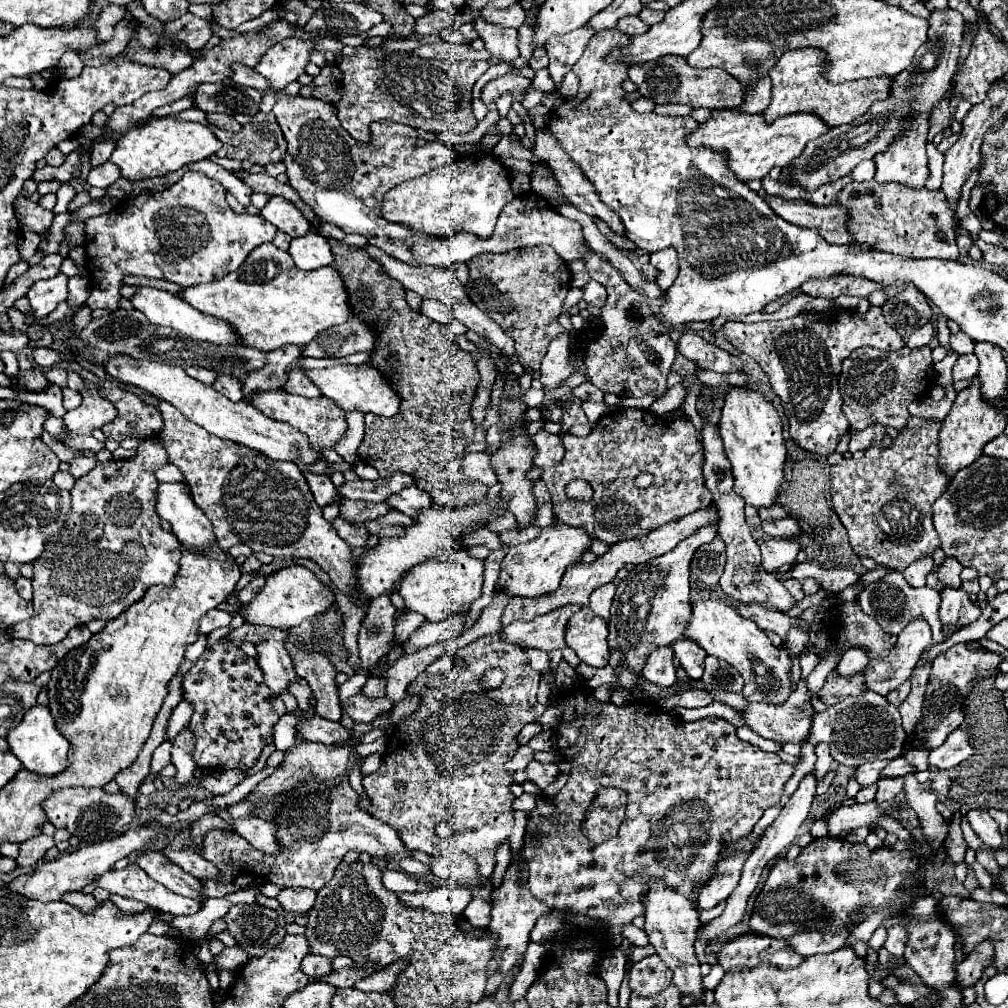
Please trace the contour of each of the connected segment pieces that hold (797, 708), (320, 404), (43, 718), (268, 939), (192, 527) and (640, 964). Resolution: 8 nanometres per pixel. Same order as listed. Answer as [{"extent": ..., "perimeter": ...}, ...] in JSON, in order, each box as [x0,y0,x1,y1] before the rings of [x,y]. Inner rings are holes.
[{"extent":[743,649,819,743],"perimeter":[[[805,649],[801,655],[799,655],[799,665],[801,665],[801,677],[797,681],[797,687],[795,691],[789,695],[789,699],[781,705],[771,705],[771,703],[751,703],[743,715],[747,719],[747,725],[749,729],[757,731],[761,737],[765,739],[773,739],[777,743],[805,743],[805,739],[809,739],[809,727],[813,723],[813,715],[809,715],[809,711],[813,711],[813,705],[811,705],[811,693],[807,689],[807,675],[815,669],[815,665],[819,663],[819,655],[815,655],[813,651]]]},{"extent":[251,391,347,453],"perimeter":[[[261,391],[257,397],[253,397],[251,405],[261,409],[267,417],[273,417],[275,421],[285,421],[291,427],[297,427],[297,431],[305,433],[309,437],[309,443],[313,443],[313,449],[323,453],[323,449],[333,449],[347,431],[347,419],[345,413],[333,403],[331,399],[325,399],[325,395],[319,395],[317,399],[305,399],[299,395],[289,395],[285,391]]]},{"extent":[7,705,69,775],"perimeter":[[[33,705],[25,713],[23,721],[13,731],[9,731],[7,743],[11,747],[11,753],[17,755],[17,759],[23,763],[27,771],[41,775],[55,775],[67,767],[69,741],[65,739],[65,735],[61,735],[61,731],[57,731],[57,725],[53,723],[53,717],[49,715],[49,709],[45,705]]]},{"extent":[223,903,285,957],"perimeter":[[[259,903],[233,905],[223,917],[229,933],[249,953],[249,957],[261,957],[267,949],[277,946],[285,937],[285,919]]]},{"extent":[157,483,217,551],"perimeter":[[[161,483],[157,491],[157,513],[173,525],[177,539],[191,551],[209,551],[217,545],[211,521],[193,503],[185,483]]]},{"extent":[629,953,673,997],"perimeter":[[[657,953],[643,957],[629,971],[631,995],[639,995],[639,997],[657,995],[671,985],[671,975],[673,973],[669,971],[669,967],[665,967],[665,963],[661,963]]]}]

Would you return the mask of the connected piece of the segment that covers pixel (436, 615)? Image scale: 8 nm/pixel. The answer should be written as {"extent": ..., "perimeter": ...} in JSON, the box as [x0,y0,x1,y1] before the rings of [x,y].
{"extent":[399,549,483,621],"perimeter":[[[457,549],[449,555],[449,561],[429,559],[429,563],[419,563],[401,581],[399,593],[403,595],[407,609],[417,611],[427,617],[427,621],[443,621],[449,615],[465,615],[473,601],[481,597],[483,587],[483,561],[469,555],[467,549]]]}

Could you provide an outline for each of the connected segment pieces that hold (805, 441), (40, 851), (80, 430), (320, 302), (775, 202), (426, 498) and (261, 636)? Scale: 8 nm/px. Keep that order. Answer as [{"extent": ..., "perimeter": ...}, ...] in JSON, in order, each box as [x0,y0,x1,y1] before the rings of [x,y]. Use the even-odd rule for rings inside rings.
[{"extent":[723,307,903,455],"perimeter":[[[869,307],[867,313],[851,309],[799,313],[787,319],[781,327],[773,327],[771,323],[727,321],[723,333],[735,349],[753,357],[769,375],[771,387],[781,399],[789,419],[791,439],[815,455],[829,455],[835,451],[841,435],[849,429],[837,389],[841,361],[857,347],[869,345],[879,351],[897,351],[903,347],[901,335],[885,323],[879,307]]]},{"extent":[17,835,55,867],"perimeter":[[[39,835],[39,837],[33,837],[25,843],[21,843],[19,847],[21,847],[21,853],[17,857],[17,865],[19,867],[33,867],[39,859],[43,859],[47,849],[55,847],[55,841],[53,841],[53,837]]]},{"extent":[63,389,117,435],"perimeter":[[[83,389],[81,395],[81,407],[67,411],[63,417],[71,435],[89,435],[93,429],[99,429],[117,417],[117,409],[109,403],[109,399],[99,395],[99,389]]]},{"extent":[181,243,353,353],"perimeter":[[[273,243],[255,247],[237,271],[219,281],[189,287],[181,297],[195,309],[231,323],[243,345],[265,353],[291,343],[303,349],[321,331],[353,317],[345,283],[335,267],[303,271],[293,263],[287,251],[281,251]]]},{"extent":[765,195,853,245],"perimeter":[[[767,195],[765,203],[781,215],[781,219],[799,225],[799,227],[815,227],[819,229],[821,237],[827,243],[841,243],[847,245],[853,241],[853,237],[845,229],[845,209],[835,205],[835,207],[817,207],[813,203],[805,203],[805,199],[795,199],[787,201],[775,195]]]},{"extent":[389,485,433,517],"perimeter":[[[415,485],[411,487],[405,487],[403,491],[391,495],[389,499],[389,505],[405,515],[411,515],[413,517],[413,511],[423,511],[425,507],[433,507],[433,501],[431,501],[431,495]]]},{"extent":[227,623,287,645],"perimeter":[[[245,623],[243,627],[231,631],[227,635],[227,639],[233,641],[233,645],[239,645],[243,641],[251,641],[251,643],[261,643],[267,639],[275,639],[275,641],[285,641],[287,639],[287,631],[277,631],[277,627],[257,627],[251,623]]]}]

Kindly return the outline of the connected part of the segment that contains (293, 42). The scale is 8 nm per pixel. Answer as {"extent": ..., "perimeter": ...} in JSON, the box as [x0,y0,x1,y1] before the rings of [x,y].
{"extent":[255,39,315,89],"perimeter":[[[283,39],[265,51],[255,71],[269,79],[269,89],[283,89],[303,75],[313,49],[315,41],[311,39]]]}

